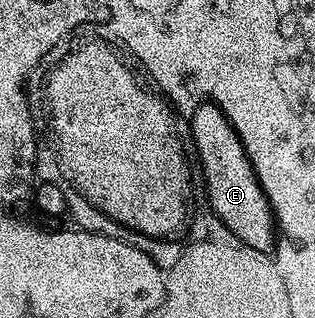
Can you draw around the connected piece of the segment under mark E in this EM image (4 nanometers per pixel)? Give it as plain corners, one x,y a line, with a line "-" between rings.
199,99
185,115
177,115
177,133
191,135
191,147
199,159
199,169
206,170
205,187
209,204
216,216
221,218
231,235
257,252
268,254
277,238
276,218
263,193
257,175
245,156
243,145
227,117
217,110
209,99

